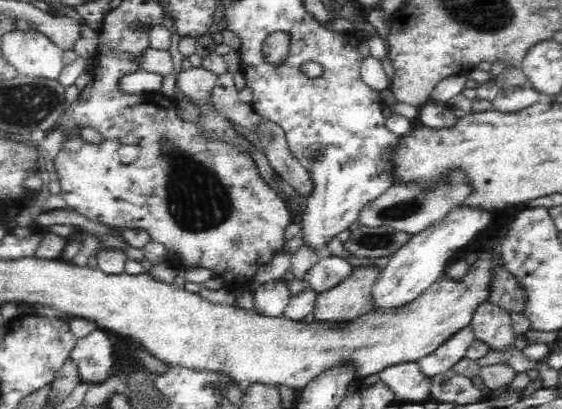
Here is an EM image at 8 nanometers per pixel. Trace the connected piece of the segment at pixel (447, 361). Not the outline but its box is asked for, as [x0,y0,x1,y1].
[417,327,475,380]

